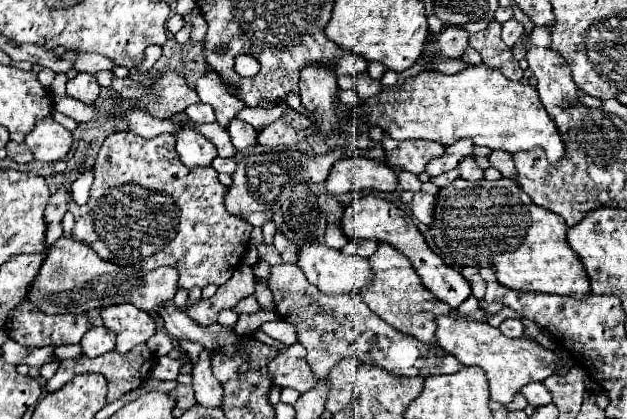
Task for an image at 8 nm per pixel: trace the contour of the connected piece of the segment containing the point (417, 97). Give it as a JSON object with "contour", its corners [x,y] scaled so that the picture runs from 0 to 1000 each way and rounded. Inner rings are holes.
{"contour":[[[775,153],[746,158],[724,181],[695,167],[670,172],[648,186],[638,210],[612,210],[606,229],[581,239],[574,263],[584,291],[603,296],[632,334],[676,329],[718,348],[734,329],[750,329],[762,348],[804,358],[810,368],[858,348],[871,363],[871,377],[880,391],[903,377],[896,320],[884,282],[868,263],[858,220],[842,200],[810,191],[797,167]]]}

